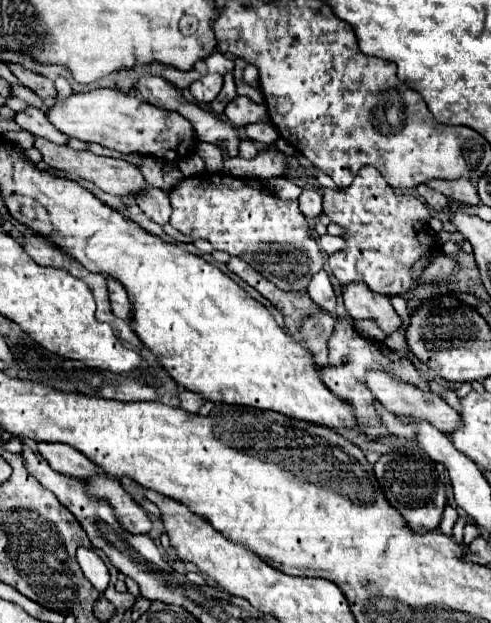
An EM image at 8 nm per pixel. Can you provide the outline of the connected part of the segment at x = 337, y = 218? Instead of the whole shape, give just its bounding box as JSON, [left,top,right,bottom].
[323,166,437,296]

